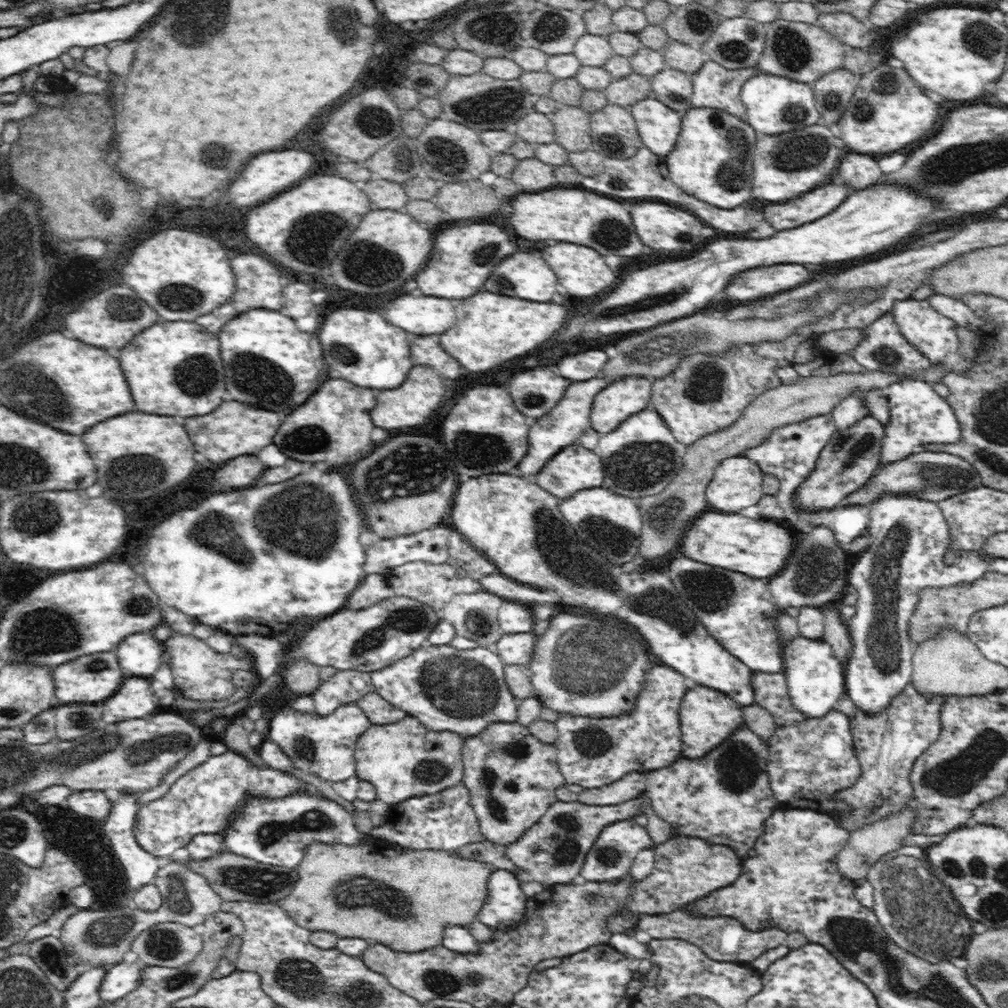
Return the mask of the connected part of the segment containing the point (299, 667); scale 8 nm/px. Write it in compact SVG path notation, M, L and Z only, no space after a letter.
M290 662L284 670L283 680L287 688L296 694L310 694L321 684L318 666L313 662Z

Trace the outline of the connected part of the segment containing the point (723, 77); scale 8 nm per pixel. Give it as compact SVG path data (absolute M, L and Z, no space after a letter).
M707 60L696 73L689 74L692 85L690 104L725 109L725 112L742 118L744 105L740 90L746 81L758 74L754 67L729 70Z

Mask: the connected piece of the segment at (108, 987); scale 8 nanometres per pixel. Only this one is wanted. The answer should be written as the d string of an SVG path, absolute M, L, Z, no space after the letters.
M139 961L132 964L120 963L118 966L108 968L101 982L100 999L106 1003L112 1003L135 990L141 980L143 968L144 964Z

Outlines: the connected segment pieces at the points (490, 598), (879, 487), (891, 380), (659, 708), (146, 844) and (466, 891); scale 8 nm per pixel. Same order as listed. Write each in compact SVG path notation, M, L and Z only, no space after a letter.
M478 587L471 593L460 591L455 594L438 615L454 626L456 636L492 647L503 636L497 622L497 610L503 601L503 598Z
M926 450L910 454L902 458L902 461L888 461L888 464L880 465L872 476L872 482L866 482L858 491L847 495L844 499L846 499L845 506L866 507L870 507L883 495L906 495L906 498L939 503L982 486L978 471L962 457L946 452Z
M863 369L862 372L838 372L832 376L806 376L794 384L780 383L773 389L766 390L764 394L760 394L758 398L754 398L754 401L742 410L741 416L737 421L732 422L732 425L706 434L692 445L686 445L682 468L662 493L636 500L638 509L642 512L640 555L646 558L650 566L656 566L658 562L668 560L668 556L674 550L678 550L684 530L699 518L699 515L710 509L705 491L713 480L714 470L717 470L717 466L725 458L743 456L750 447L765 441L776 427L797 423L814 415L828 414L838 406L839 402L842 402L842 399L862 394L864 391L885 389L902 379L902 373L881 372L874 369Z
M654 665L646 670L642 690L634 700L634 708L629 713L618 714L618 717L590 718L562 713L556 726L558 730L557 758L559 770L564 781L574 786L582 786L586 790L601 788L620 780L626 774L634 771L646 773L650 770L664 769L671 766L682 752L682 733L678 714L682 696L686 690L695 684L691 678L680 674L677 670L666 665Z
M226 748L219 755L210 755L209 758L192 768L187 774L180 777L170 788L170 791L161 798L149 801L140 807L135 818L134 834L139 846L153 854L153 856L171 856L174 850L184 848L188 842L198 834L218 834L234 819L234 814L240 810L241 803L249 797L267 796L267 798L283 798L288 794L297 793L298 790L316 792L314 785L288 774L282 774L272 768L256 770L252 763L240 753Z
M366 834L364 842L355 846L339 842L312 842L306 846L304 858L294 869L296 884L288 896L274 903L280 905L298 926L306 927L310 932L325 930L344 938L370 938L376 940L370 944L386 944L398 952L420 952L442 945L442 930L447 925L468 928L480 942L486 942L489 938L490 927L476 918L489 893L486 880L495 866L460 856L457 851L414 850Z

